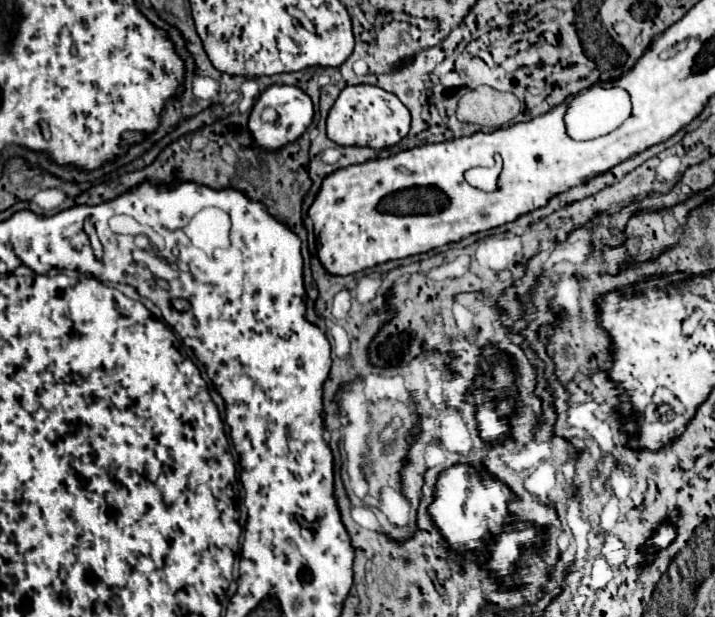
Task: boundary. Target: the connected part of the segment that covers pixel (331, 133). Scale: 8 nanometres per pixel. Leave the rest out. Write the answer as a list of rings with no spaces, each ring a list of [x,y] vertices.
[[[349,86],[327,116],[327,136],[339,146],[369,146],[375,150],[395,146],[409,132],[411,116],[401,100],[377,86]]]

